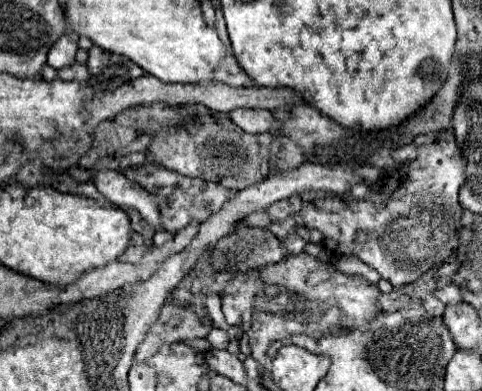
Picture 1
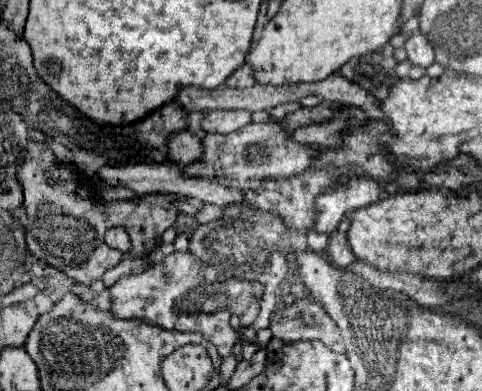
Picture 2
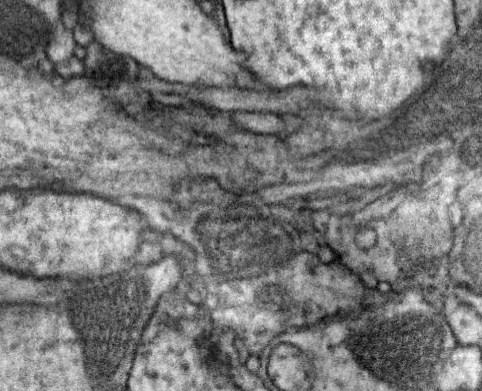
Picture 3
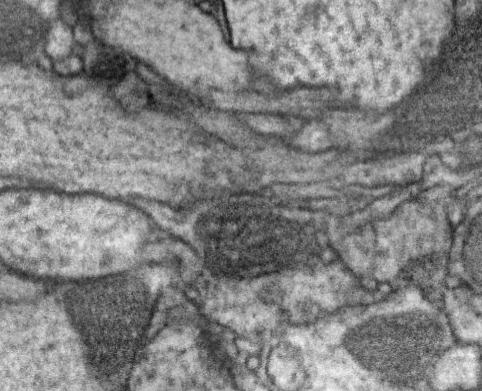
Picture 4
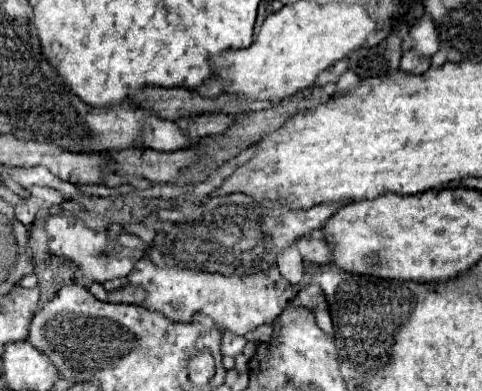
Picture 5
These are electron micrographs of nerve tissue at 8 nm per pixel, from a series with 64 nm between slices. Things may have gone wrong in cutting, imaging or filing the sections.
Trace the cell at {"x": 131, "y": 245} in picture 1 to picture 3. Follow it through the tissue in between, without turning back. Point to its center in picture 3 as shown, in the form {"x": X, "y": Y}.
{"x": 150, "y": 251}

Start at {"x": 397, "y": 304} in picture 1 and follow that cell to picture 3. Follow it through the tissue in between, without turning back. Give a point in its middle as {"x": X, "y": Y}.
{"x": 373, "y": 299}

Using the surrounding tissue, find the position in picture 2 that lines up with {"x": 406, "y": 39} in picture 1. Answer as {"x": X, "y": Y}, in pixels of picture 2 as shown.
{"x": 75, "y": 39}

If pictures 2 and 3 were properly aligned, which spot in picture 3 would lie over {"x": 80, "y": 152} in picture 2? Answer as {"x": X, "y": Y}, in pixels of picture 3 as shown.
{"x": 401, "y": 152}

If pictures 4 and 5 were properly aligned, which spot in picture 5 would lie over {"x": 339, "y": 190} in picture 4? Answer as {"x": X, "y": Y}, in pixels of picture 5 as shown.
{"x": 142, "y": 190}

